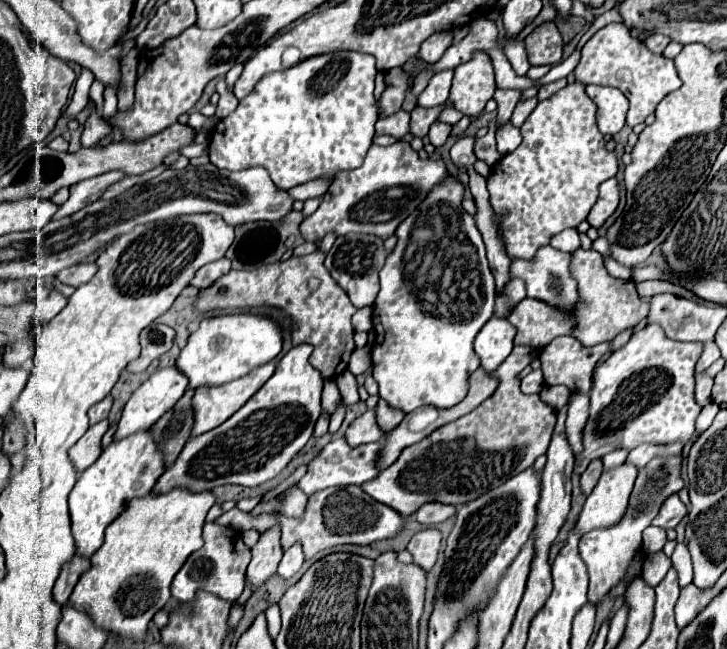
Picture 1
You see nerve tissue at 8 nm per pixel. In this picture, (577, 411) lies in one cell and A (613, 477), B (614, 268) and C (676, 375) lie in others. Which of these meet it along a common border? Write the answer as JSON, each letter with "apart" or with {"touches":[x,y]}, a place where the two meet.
{"A":"apart","B":"apart","C":{"touches":[584,425]}}

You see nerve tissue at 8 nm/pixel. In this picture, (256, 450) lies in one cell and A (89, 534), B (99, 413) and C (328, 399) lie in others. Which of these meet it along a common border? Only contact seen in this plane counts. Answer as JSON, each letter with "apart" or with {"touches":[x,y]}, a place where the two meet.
{"A":{"touches":[157,478]},"B":"apart","C":{"touches":[321,396]}}

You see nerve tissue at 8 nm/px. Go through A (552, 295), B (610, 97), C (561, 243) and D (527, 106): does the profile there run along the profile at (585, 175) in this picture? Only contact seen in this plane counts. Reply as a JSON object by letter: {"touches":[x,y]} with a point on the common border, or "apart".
{"A":{"touches":[534,255]},"B":{"touches":[596,108]},"C":{"touches":[560,232]},"D":{"touches":[529,114]}}

